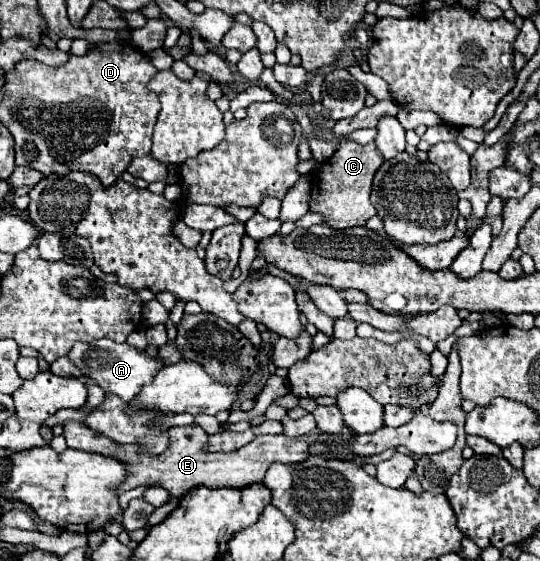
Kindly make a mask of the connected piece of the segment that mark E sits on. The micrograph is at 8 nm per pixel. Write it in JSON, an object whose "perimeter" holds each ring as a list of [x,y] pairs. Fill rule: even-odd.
{"perimeter":[[[66,421],[64,423],[64,437],[68,439],[70,449],[80,449],[80,451],[92,451],[92,453],[102,453],[116,457],[128,465],[128,479],[120,485],[120,491],[134,489],[138,485],[160,485],[164,487],[170,495],[174,497],[184,497],[190,489],[194,487],[244,487],[252,483],[262,483],[268,467],[272,463],[300,463],[308,459],[308,445],[316,441],[324,441],[328,437],[326,433],[322,435],[318,429],[314,429],[308,435],[290,439],[286,435],[260,435],[254,441],[250,441],[246,447],[230,453],[212,453],[206,451],[208,445],[208,433],[198,427],[198,425],[188,425],[188,427],[170,427],[168,437],[170,445],[168,451],[162,455],[150,455],[142,445],[116,445],[108,441],[106,437],[100,437],[94,429],[86,429],[84,423],[76,421]]]}

